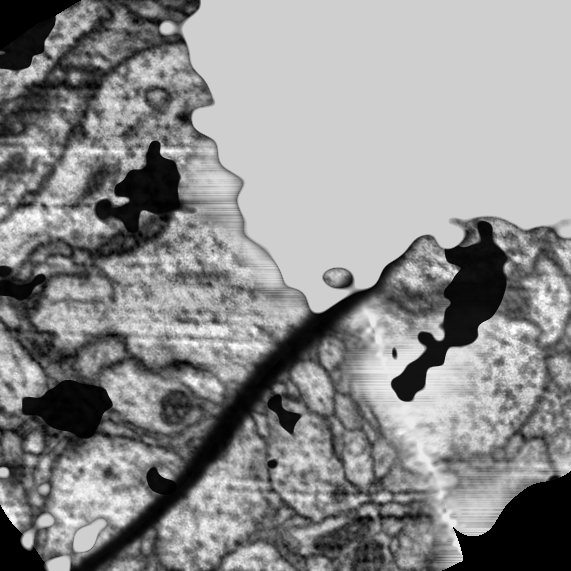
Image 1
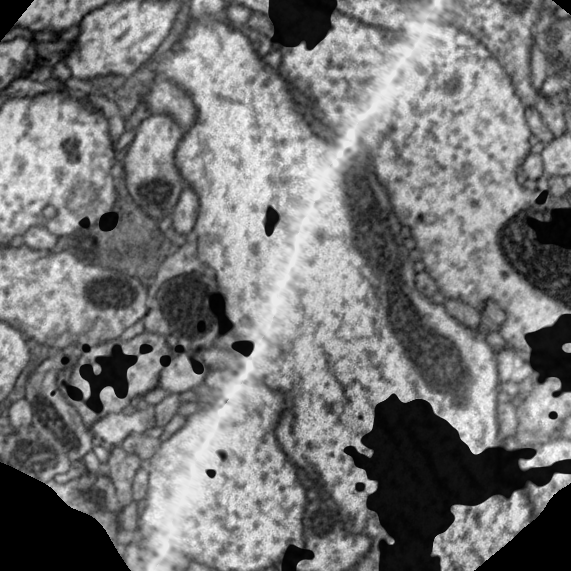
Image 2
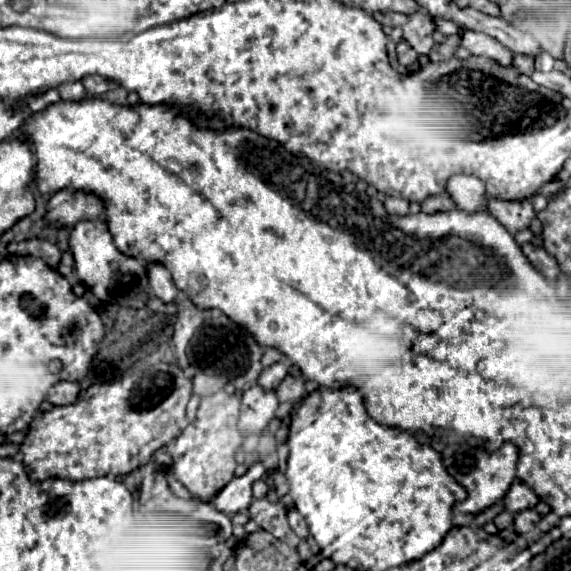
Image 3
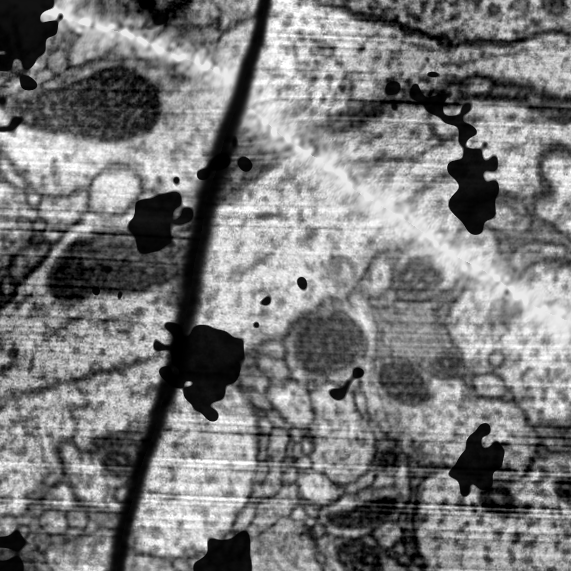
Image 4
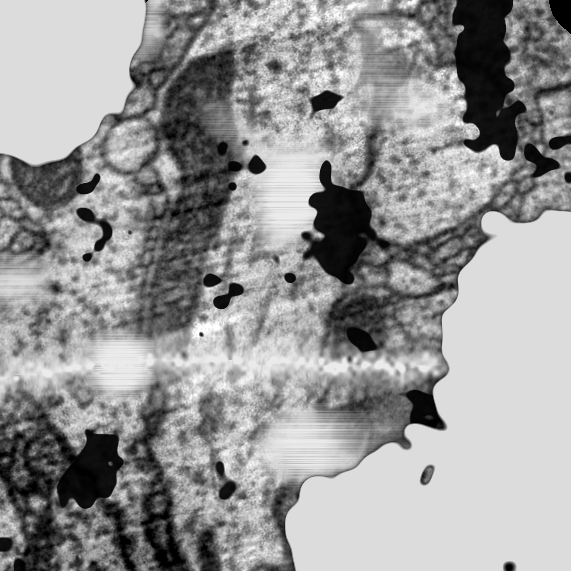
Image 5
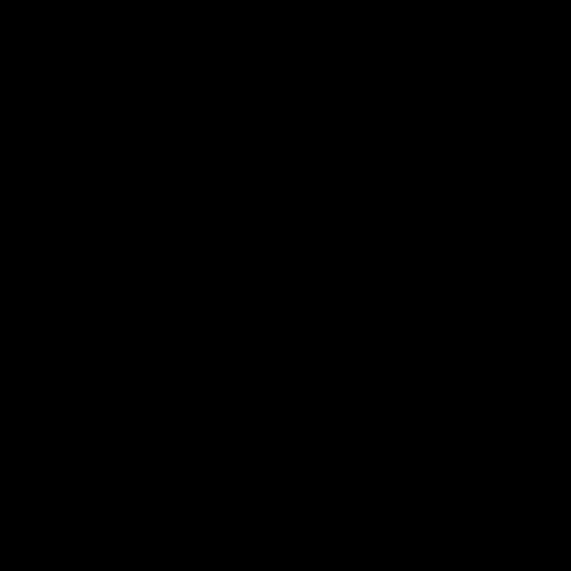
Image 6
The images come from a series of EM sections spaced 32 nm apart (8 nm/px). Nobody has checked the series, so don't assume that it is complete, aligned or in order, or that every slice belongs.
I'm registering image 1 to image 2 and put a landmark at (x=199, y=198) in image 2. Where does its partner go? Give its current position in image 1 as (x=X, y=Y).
(x=198, y=370)

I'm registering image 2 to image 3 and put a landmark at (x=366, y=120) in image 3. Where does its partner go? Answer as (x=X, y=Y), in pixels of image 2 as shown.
(x=458, y=197)

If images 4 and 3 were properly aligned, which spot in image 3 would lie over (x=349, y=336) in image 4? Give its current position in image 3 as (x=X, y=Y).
(x=200, y=345)

